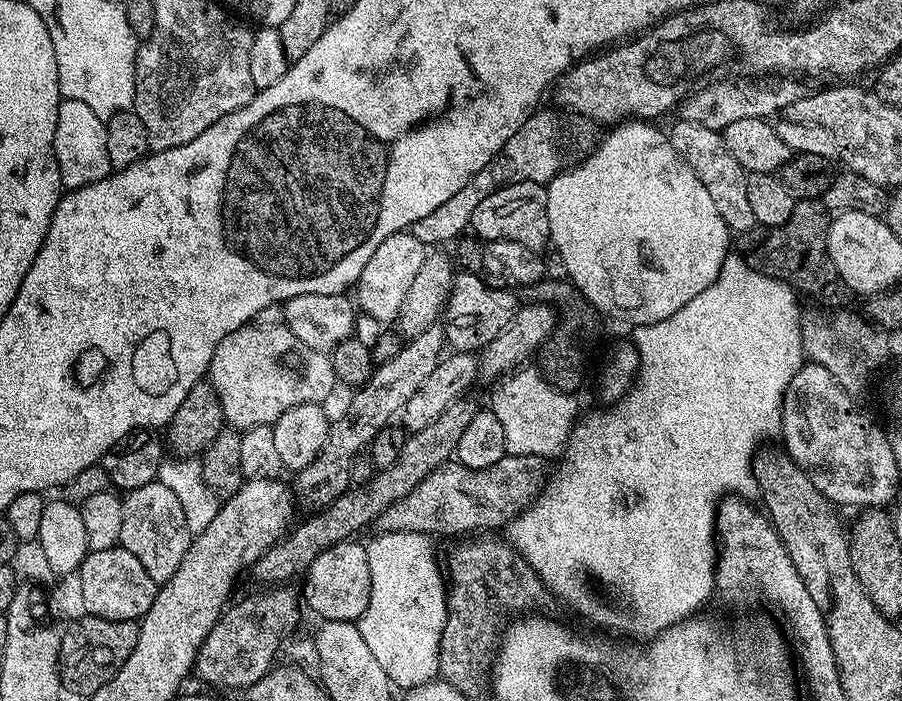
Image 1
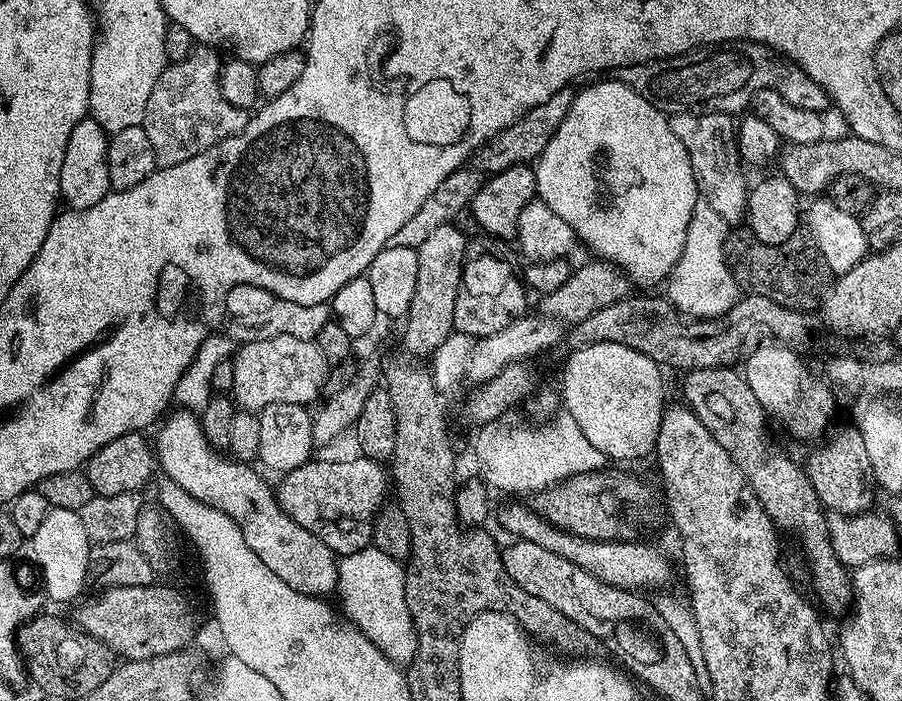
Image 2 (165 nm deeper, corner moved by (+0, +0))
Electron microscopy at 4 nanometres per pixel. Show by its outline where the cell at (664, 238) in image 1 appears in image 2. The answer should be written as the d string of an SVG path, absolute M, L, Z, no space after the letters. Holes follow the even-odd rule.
M619 78L597 80L600 80L597 84L588 84L580 93L577 91L573 95L572 111L566 114L566 118L562 118L558 130L552 135L550 142L546 142L546 150L542 150L539 160L535 161L536 196L543 204L550 206L550 210L554 210L554 214L558 214L558 218L562 218L562 222L566 222L566 226L570 226L574 230L576 239L581 245L585 244L590 251L597 252L600 260L608 260L617 268L622 269L633 285L641 284L644 287L641 289L652 290L655 289L652 288L655 284L663 285L674 270L684 249L690 218L696 209L698 193L692 177L690 158L686 154L686 146L682 146L682 142L678 142L674 130L668 128L668 120L662 118L660 111L650 102L646 102L646 98L642 98L642 94L630 90L630 86L626 86Z

